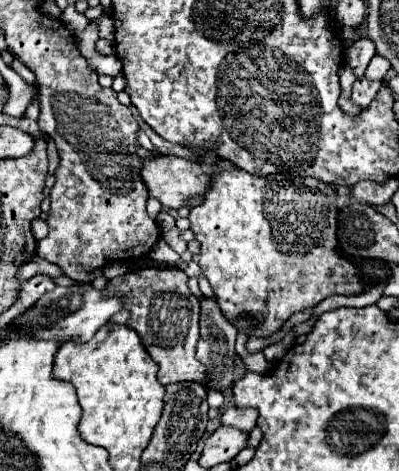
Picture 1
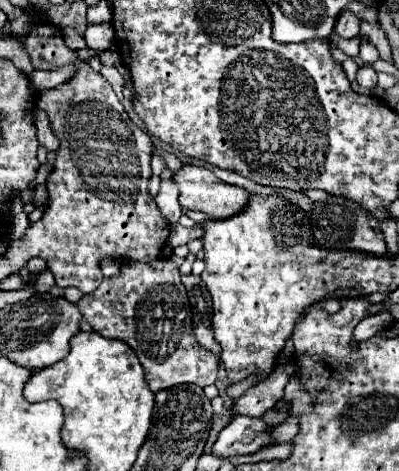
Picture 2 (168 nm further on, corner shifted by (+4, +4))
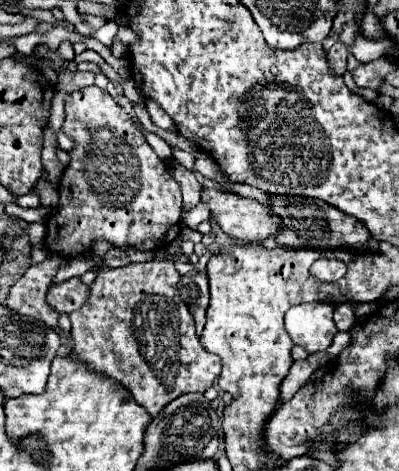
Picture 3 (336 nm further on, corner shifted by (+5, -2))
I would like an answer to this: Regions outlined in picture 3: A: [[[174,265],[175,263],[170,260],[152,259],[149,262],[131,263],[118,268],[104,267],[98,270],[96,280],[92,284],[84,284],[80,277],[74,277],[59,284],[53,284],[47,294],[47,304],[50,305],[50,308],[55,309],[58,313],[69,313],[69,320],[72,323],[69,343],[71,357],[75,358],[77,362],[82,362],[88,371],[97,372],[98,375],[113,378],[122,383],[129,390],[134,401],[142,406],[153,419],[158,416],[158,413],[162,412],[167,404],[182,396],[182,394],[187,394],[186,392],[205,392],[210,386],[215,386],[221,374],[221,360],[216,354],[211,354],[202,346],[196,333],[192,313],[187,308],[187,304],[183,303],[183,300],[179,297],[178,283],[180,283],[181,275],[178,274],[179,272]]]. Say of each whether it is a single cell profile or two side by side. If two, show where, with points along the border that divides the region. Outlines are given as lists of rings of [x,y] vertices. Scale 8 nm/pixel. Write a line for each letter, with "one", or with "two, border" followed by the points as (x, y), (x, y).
A: two, border (87, 284), (88, 295), (85, 302), (69, 313)

